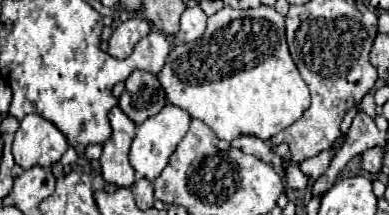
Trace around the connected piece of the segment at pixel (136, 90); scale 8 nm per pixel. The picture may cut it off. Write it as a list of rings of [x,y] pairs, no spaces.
[[[135,70],[127,82],[125,90],[119,98],[119,108],[139,126],[147,118],[155,116],[165,108],[165,92],[159,84],[159,78],[151,72]]]

